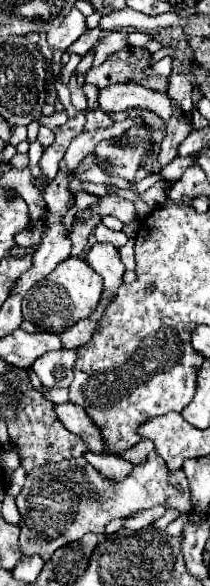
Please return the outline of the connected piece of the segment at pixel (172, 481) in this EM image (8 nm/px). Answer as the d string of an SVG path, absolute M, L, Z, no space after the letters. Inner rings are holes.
M152 451L144 463L136 465L130 477L114 483L106 481L84 457L36 467L36 471L26 477L16 505L22 513L20 553L26 557L40 555L44 561L48 561L56 549L82 539L86 533L104 535L104 527L112 519L126 519L132 513L156 505L178 509L180 513L194 509L186 476L180 471L170 471L156 451Z

